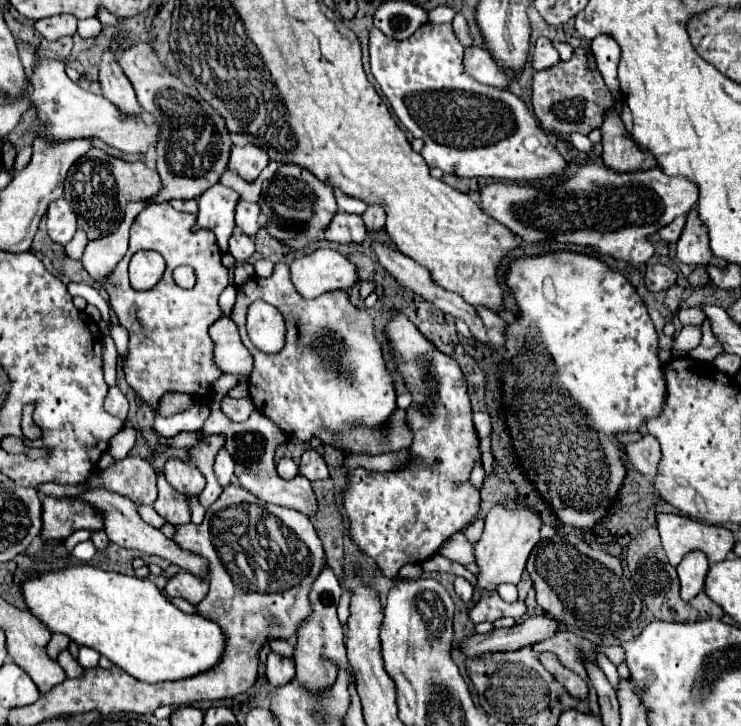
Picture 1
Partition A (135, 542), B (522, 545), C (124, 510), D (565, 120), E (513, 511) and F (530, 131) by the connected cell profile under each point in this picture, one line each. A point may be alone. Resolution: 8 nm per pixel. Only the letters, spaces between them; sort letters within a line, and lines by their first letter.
A C
B E
D
F

